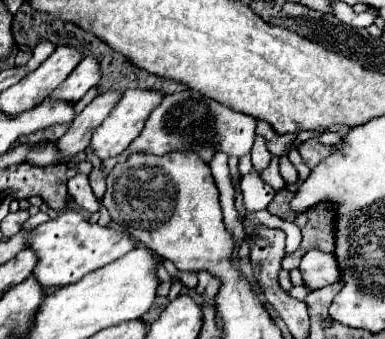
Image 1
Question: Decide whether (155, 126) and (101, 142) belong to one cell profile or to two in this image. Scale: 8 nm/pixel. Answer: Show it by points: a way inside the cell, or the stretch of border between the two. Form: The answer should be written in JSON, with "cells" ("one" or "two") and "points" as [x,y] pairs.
{"cells":"two","points":[[102,161],[105,158],[118,156],[121,152],[125,151],[125,148],[139,136],[151,112],[161,105],[166,95]]}

